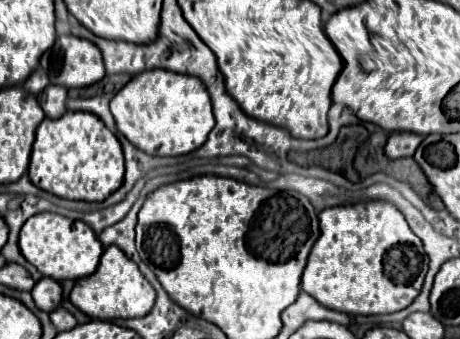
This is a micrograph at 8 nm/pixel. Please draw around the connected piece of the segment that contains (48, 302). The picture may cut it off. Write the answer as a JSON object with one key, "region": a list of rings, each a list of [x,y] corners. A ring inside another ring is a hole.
{"region":[[[42,277],[30,293],[32,293],[38,309],[48,311],[48,313],[54,311],[62,301],[62,285],[50,277]]]}

